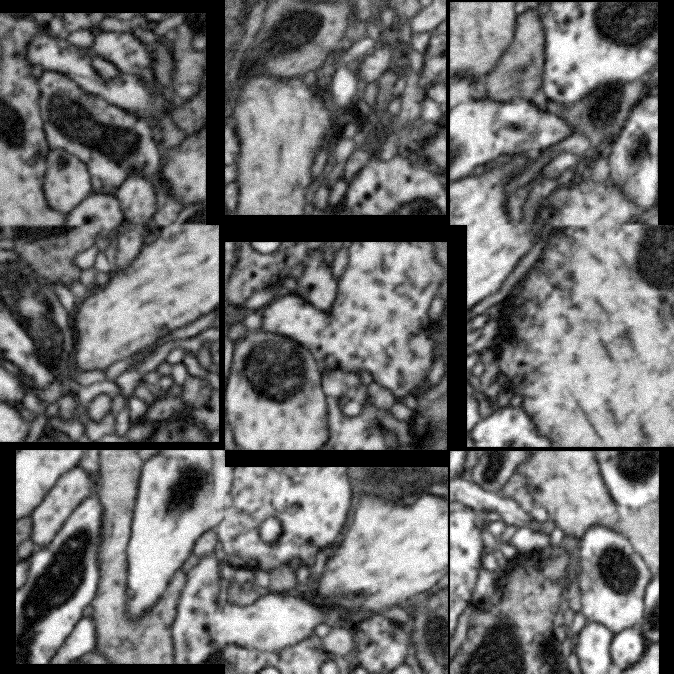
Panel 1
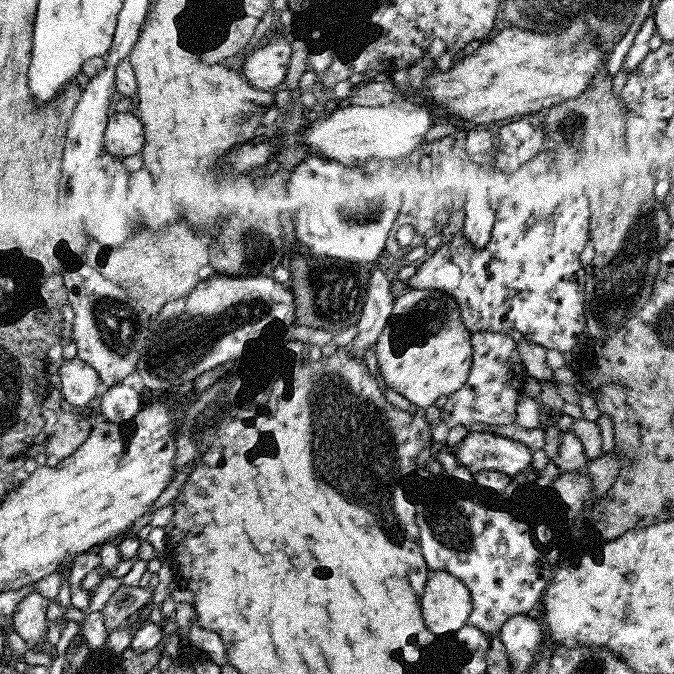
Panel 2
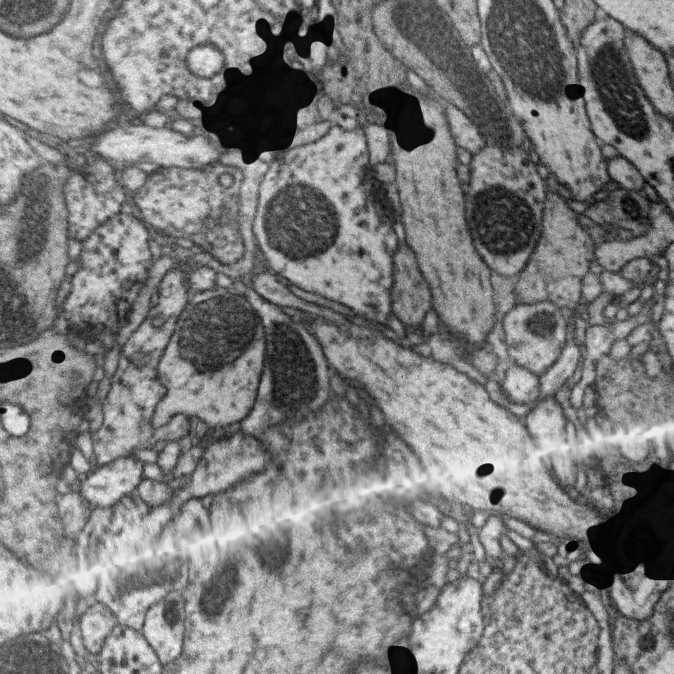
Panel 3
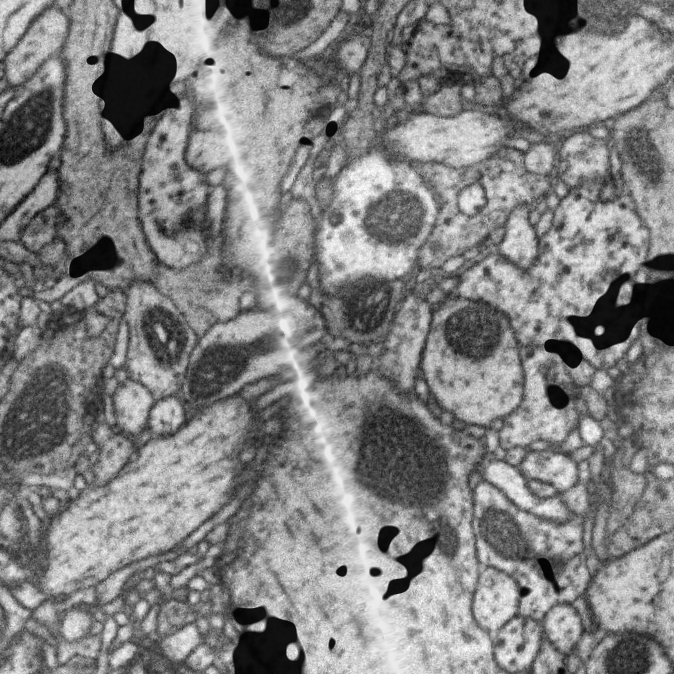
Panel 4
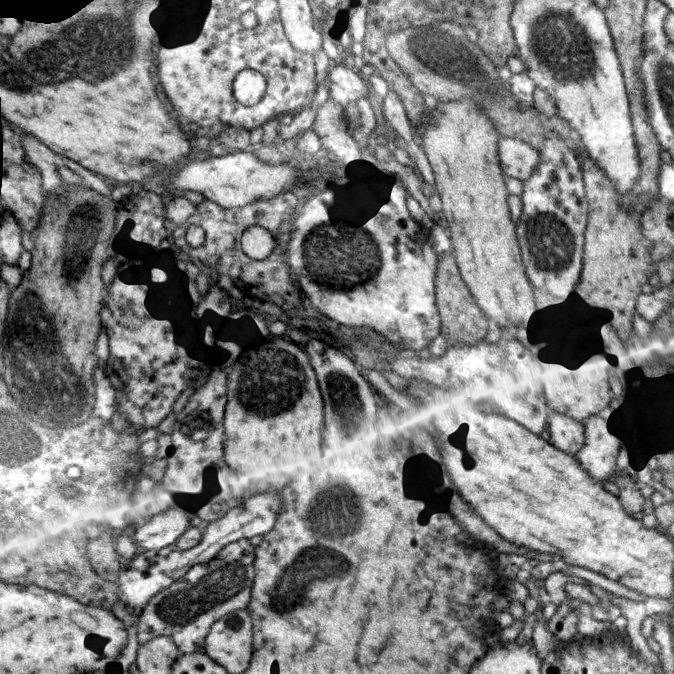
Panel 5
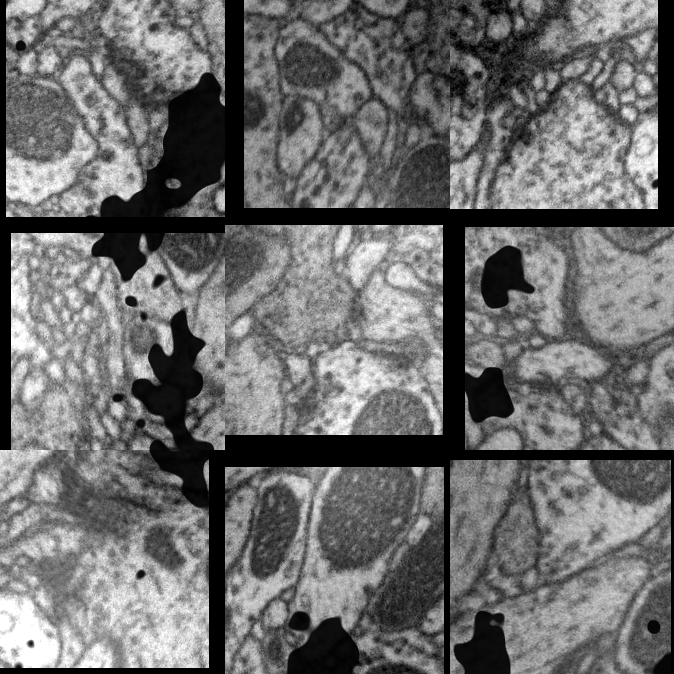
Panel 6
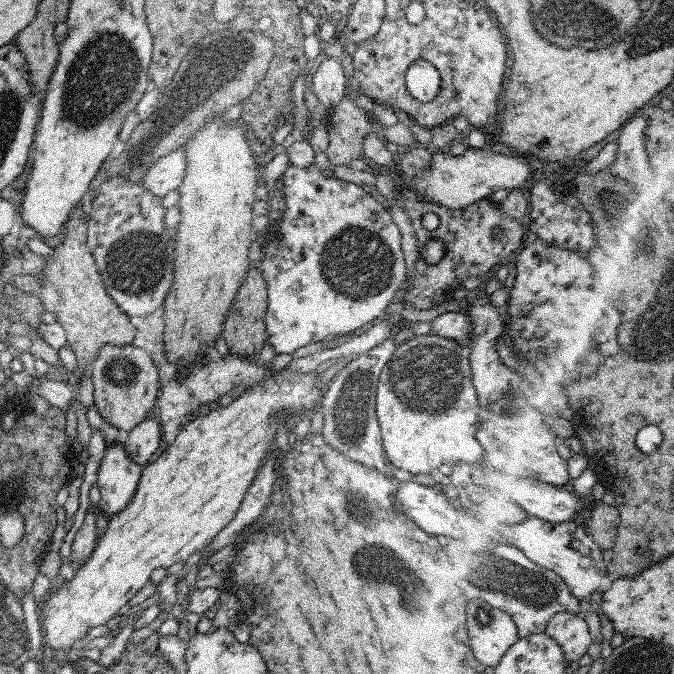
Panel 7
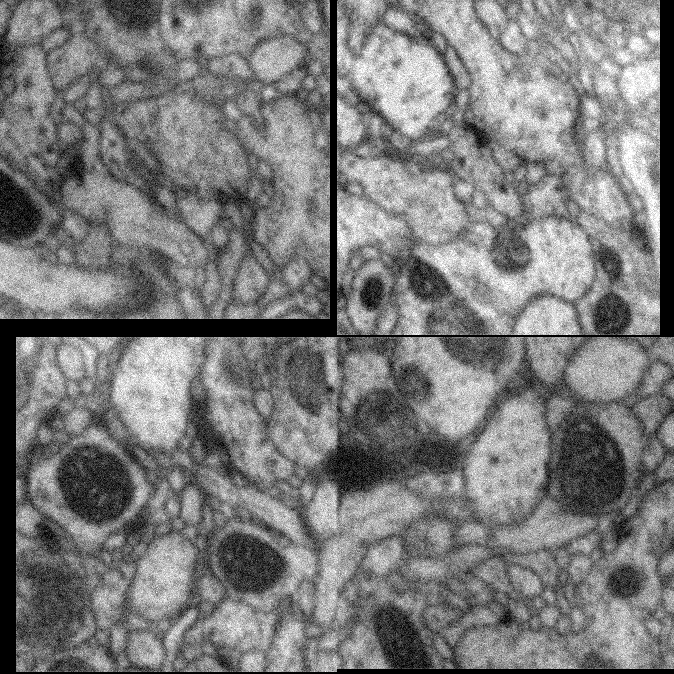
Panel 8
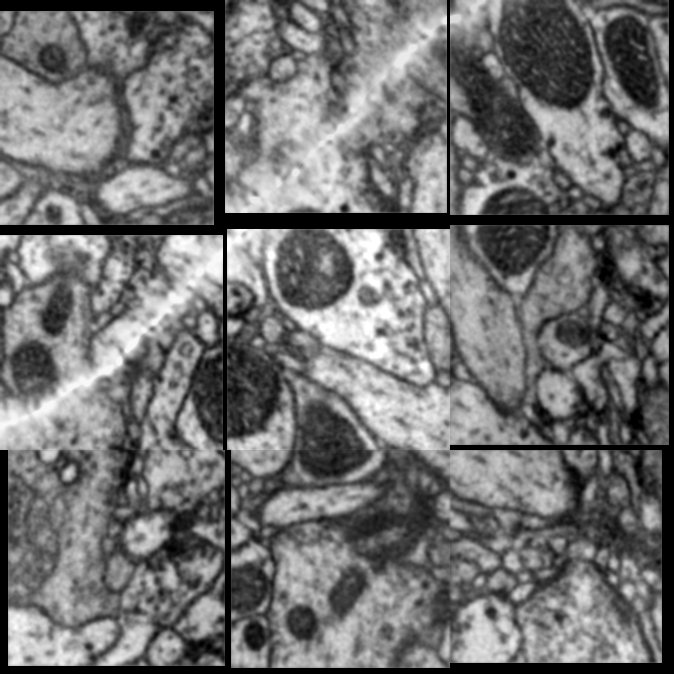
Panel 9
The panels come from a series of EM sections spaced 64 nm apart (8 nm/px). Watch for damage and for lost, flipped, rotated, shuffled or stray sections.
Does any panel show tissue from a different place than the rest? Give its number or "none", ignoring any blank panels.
8

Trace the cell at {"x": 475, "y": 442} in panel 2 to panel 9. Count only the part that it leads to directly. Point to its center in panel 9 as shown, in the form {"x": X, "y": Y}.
{"x": 141, "y": 536}

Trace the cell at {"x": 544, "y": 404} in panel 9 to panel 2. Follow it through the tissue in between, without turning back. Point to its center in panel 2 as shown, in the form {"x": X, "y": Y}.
{"x": 119, "y": 404}

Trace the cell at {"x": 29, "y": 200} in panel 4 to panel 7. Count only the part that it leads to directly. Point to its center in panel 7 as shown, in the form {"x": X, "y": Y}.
{"x": 2, "y": 219}

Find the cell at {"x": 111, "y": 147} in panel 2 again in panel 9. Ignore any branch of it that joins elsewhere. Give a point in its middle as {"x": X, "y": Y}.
{"x": 464, "y": 136}

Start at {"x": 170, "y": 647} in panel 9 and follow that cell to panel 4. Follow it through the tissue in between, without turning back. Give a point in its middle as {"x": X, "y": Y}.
{"x": 562, "y": 626}

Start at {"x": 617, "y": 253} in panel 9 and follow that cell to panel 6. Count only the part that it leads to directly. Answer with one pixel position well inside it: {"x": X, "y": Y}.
{"x": 62, "y": 274}

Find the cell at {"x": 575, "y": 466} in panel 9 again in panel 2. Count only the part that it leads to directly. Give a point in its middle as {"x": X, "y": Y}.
{"x": 80, "y": 382}

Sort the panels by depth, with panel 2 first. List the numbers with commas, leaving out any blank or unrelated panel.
2, 4, 1, 5, 7, 3, 6, 9

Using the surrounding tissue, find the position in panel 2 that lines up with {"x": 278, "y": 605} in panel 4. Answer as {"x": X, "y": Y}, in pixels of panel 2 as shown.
{"x": 230, "y": 573}

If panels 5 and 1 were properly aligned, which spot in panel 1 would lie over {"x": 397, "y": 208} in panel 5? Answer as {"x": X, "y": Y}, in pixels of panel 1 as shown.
{"x": 356, "y": 187}

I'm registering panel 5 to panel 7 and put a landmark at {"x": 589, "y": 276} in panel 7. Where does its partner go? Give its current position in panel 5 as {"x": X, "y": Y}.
{"x": 117, "y": 301}

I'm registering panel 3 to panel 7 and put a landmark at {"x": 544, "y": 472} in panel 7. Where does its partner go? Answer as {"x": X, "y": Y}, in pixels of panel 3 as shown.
{"x": 113, "y": 448}

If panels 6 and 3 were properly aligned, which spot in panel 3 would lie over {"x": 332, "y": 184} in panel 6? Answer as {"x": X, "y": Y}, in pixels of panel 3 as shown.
{"x": 125, "y": 670}

